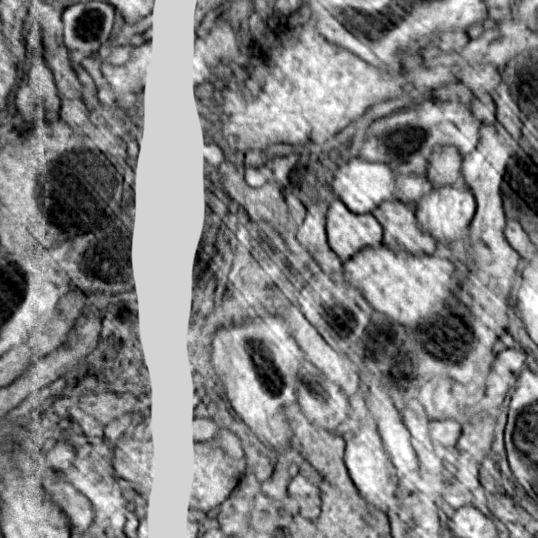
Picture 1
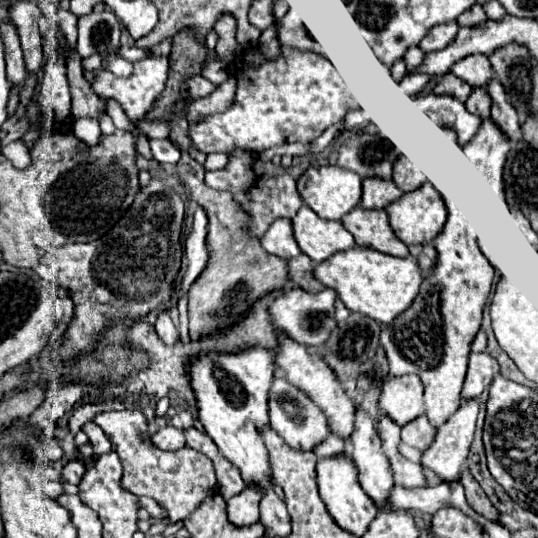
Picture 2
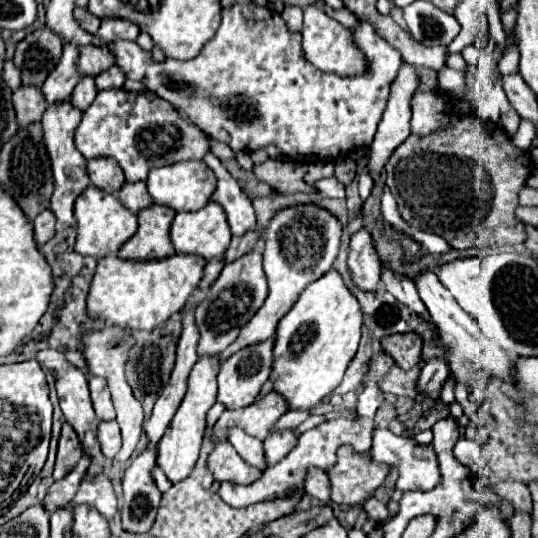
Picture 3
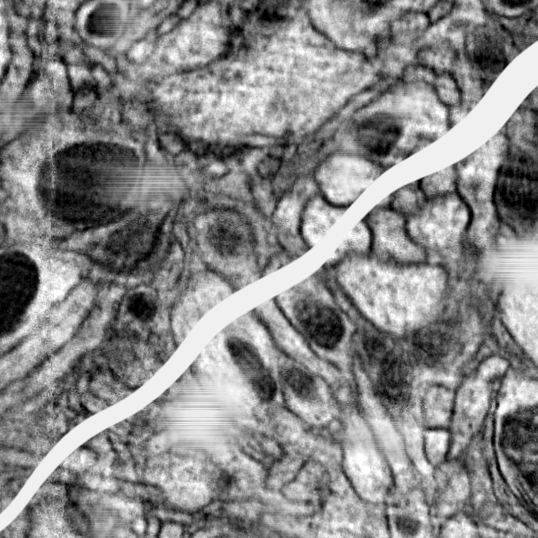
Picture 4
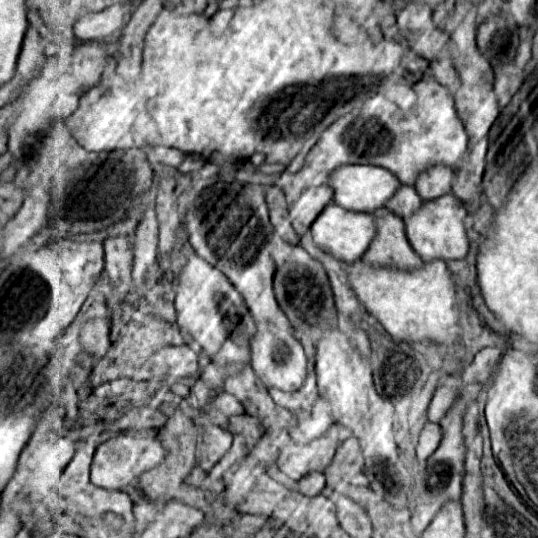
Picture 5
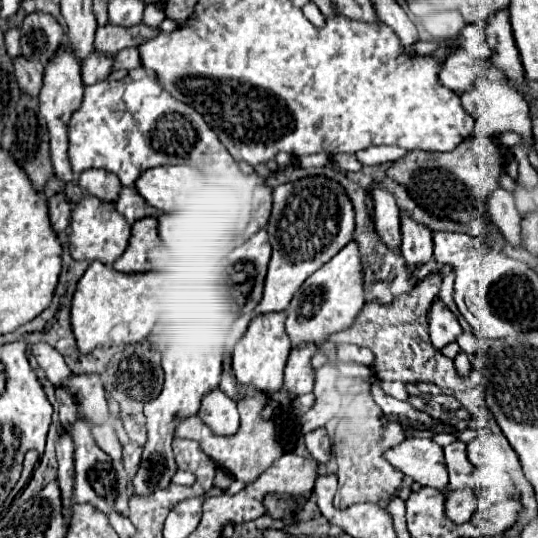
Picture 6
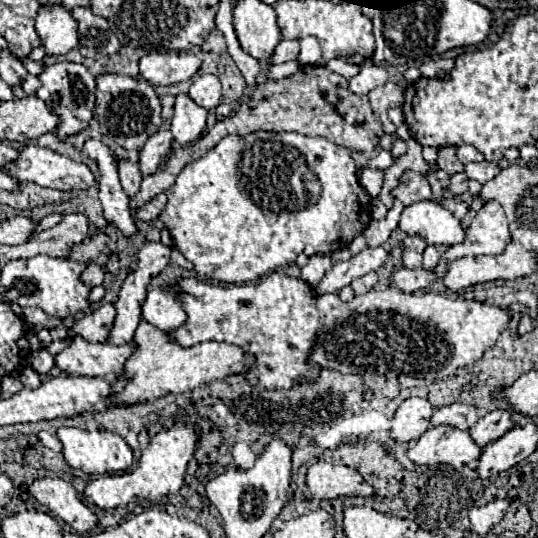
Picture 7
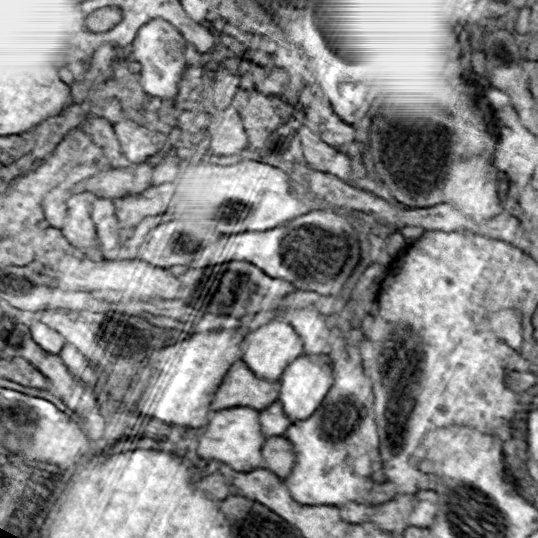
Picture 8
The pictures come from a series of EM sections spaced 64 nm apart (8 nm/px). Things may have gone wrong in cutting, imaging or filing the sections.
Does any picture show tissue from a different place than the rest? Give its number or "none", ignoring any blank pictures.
7

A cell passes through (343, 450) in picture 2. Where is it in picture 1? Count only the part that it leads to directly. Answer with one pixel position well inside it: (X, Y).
(351, 429)

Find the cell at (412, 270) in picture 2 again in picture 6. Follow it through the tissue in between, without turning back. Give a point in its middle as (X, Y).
(109, 308)

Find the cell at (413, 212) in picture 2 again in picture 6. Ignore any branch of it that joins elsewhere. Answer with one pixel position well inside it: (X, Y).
(97, 232)

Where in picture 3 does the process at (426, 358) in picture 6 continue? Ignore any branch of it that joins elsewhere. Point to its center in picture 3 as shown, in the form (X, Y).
(405, 349)

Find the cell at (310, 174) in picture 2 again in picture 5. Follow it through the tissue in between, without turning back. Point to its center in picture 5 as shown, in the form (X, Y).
(355, 188)

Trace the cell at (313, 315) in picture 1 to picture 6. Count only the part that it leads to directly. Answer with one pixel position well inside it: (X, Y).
(235, 288)

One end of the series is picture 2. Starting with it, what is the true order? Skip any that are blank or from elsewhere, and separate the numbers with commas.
2, 1, 4, 3, 8, 5, 6

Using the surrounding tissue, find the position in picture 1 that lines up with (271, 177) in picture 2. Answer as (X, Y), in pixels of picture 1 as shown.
(303, 171)

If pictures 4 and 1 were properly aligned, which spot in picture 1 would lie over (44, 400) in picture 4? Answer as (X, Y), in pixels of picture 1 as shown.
(29, 406)

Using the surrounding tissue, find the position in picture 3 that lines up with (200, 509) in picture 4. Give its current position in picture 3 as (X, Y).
(340, 506)

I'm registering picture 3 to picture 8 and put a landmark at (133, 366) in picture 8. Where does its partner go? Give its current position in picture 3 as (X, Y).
(121, 349)

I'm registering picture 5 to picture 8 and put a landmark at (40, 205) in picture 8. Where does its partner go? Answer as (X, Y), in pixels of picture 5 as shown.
(311, 503)

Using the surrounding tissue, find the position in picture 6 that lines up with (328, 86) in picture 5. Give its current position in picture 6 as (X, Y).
(209, 86)

